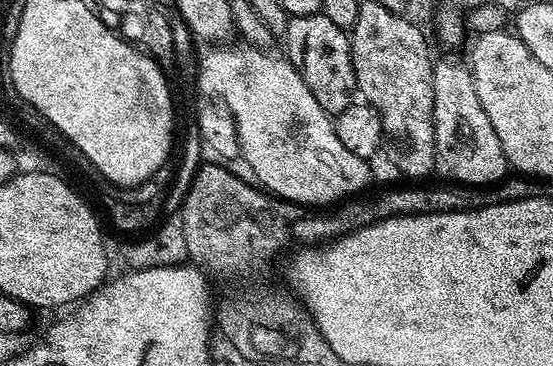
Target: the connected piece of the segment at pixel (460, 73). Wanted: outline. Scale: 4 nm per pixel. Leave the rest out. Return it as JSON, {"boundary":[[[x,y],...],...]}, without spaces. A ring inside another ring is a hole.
{"boundary":[[[450,58],[437,59],[433,65],[433,122],[436,152],[441,165],[444,164],[454,176],[455,183],[464,186],[490,186],[494,182],[501,182],[507,175],[508,163],[500,147],[499,136],[492,127],[487,112],[481,107],[471,69]]]}

